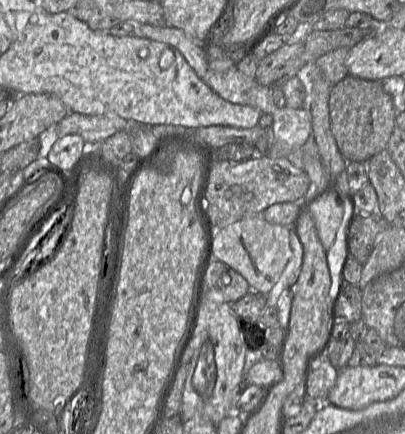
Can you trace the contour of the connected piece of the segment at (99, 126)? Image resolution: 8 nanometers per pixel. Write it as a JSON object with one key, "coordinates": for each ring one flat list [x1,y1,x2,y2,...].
{"coordinates":[[69,112,57,124,44,130,39,136,38,157,47,157,54,143,68,134,79,134,88,147,98,146,105,139,126,128,127,119,116,114,87,115]]}

